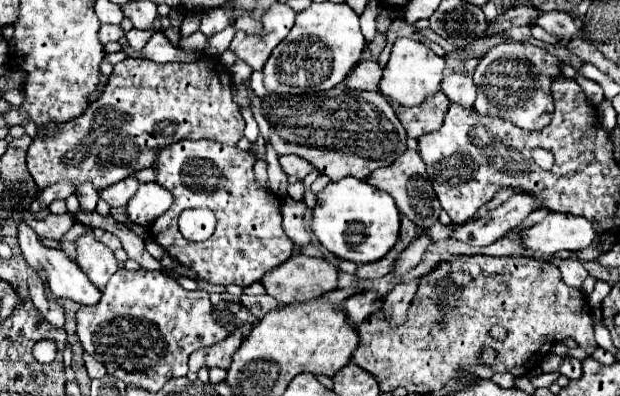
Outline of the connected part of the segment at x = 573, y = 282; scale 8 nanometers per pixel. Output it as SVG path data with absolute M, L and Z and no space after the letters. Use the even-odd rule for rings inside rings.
M565 259L565 261L557 261L557 267L561 269L561 275L563 275L563 281L569 285L569 287L575 287L577 291L581 291L581 285L583 281L587 279L587 271L585 267L581 265L581 261L577 259Z

